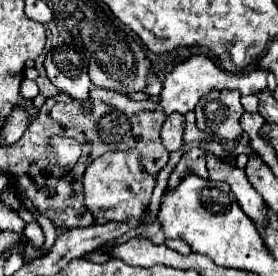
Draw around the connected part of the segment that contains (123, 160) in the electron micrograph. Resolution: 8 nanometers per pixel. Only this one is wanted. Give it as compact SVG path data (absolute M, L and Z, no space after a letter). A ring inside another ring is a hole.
M138 149L110 151L90 163L84 171L84 195L88 211L94 219L104 217L108 221L124 221L128 217L138 217L146 211L152 191L156 187L156 177L144 169Z

